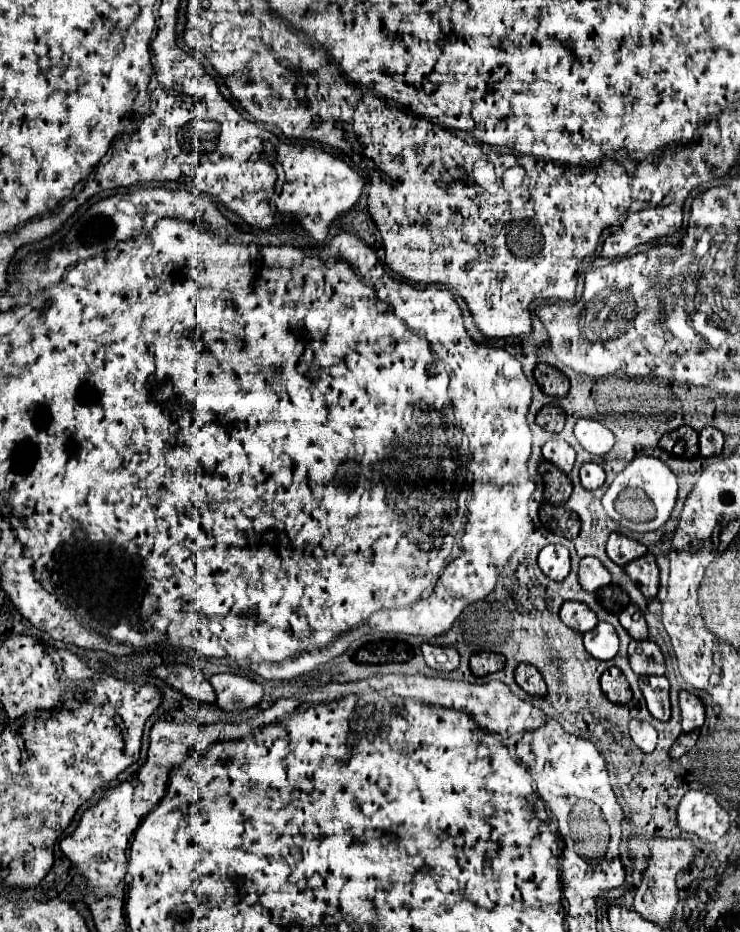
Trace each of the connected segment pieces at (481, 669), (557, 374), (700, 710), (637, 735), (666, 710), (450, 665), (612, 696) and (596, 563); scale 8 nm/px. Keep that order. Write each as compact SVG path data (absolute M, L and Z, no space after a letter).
M476 653L472 655L470 659L470 669L476 677L484 677L484 675L490 675L490 673L496 673L500 669L504 669L506 661L502 655L496 655L496 653Z
M540 363L536 367L536 381L544 393L550 397L566 397L568 393L568 379L556 367Z
M680 691L680 709L682 709L684 733L690 733L692 729L704 725L704 703L696 695L688 691Z
M632 719L630 721L630 735L632 741L644 751L644 753L652 753L656 747L656 729L640 719Z
M640 677L640 689L644 693L644 699L648 703L648 711L660 719L668 721L670 719L670 683L666 677Z
M424 643L422 653L426 663L438 671L454 671L460 665L460 655L454 647L438 647L438 645Z
M611 667L603 673L600 685L603 693L613 703L627 704L632 699L629 683L616 667Z
M584 557L580 561L578 579L586 591L596 591L600 587L610 585L610 581L612 581L608 569L602 565L602 561L598 557Z

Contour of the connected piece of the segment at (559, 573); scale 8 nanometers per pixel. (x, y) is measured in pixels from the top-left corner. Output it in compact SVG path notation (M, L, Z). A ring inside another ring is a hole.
M548 545L538 555L540 569L546 577L554 581L562 581L570 573L570 553L564 545Z

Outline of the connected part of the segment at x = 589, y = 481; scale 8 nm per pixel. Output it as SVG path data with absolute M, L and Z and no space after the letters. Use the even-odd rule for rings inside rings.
M590 461L590 463L582 465L582 469L580 469L580 479L582 479L582 485L584 485L586 489L598 489L598 487L604 485L606 473L604 473L604 469L602 469L598 463Z

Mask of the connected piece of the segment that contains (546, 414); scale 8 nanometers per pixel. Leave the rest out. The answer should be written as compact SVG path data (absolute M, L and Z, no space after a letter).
M546 405L542 411L536 415L536 423L544 427L550 433L560 433L564 427L564 411L558 405Z

